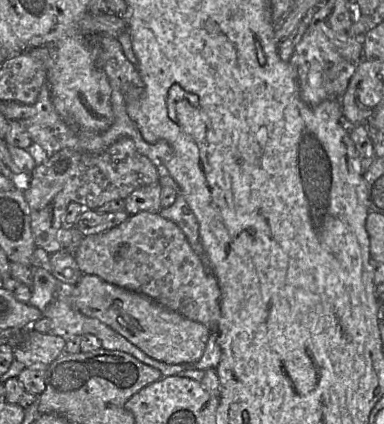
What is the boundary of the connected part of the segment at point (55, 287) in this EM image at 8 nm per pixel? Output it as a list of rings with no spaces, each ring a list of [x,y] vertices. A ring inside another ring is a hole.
[[[43,268],[34,269],[34,283],[31,287],[32,295],[29,304],[38,308],[43,317],[50,319],[52,328],[50,333],[62,337],[66,342],[71,340],[73,337],[92,334],[101,340],[102,348],[104,349],[123,351],[132,355],[135,353],[141,359],[155,365],[155,359],[146,355],[141,349],[111,327],[96,318],[88,317],[76,310],[73,307],[74,287],[75,286],[72,284],[64,283],[55,278],[49,270]]]

